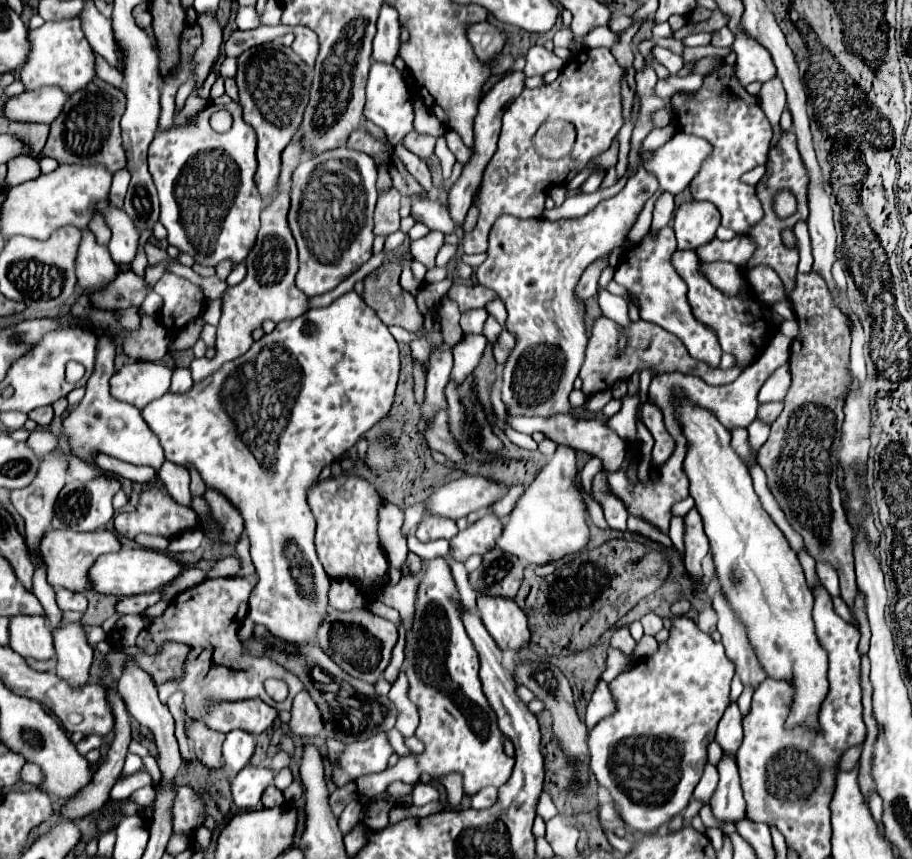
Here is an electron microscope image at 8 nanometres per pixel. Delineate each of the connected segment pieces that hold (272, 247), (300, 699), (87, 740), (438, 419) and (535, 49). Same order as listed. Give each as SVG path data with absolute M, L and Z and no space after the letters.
M277 195L271 205L261 213L261 229L255 247L245 259L247 277L235 285L227 287L223 293L223 315L217 327L217 355L213 359L197 359L191 363L189 371L193 383L207 379L211 373L219 371L227 361L233 361L251 349L253 331L261 327L265 321L287 321L307 313L309 299L301 293L295 285L297 275L297 247L287 225L287 211L289 211L289 195Z
M303 689L295 699L293 699L293 709L291 709L291 731L301 737L315 737L323 729L323 717L319 713L319 707L315 701L311 701L311 695L307 689Z
M87 735L87 737L83 737L83 739L77 743L77 751L79 751L81 755L85 755L85 753L89 753L91 749L101 747L101 743L103 743L103 737L99 737L99 735Z
M445 411L435 413L435 417L431 417L431 421L427 421L425 439L427 439L427 443L433 451L439 451L439 453L447 455L447 459L451 459L451 461L459 461L463 457L461 449L457 447L457 443L449 435L447 413Z
M533 45L527 53L527 65L525 65L525 75L527 77L533 77L533 75L543 75L547 71L553 71L553 69L561 69L563 67L563 61L549 49L545 49L543 45Z

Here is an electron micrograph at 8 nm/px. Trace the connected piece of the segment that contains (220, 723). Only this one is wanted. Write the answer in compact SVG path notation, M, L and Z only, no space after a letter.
M247 699L239 703L213 705L205 711L203 721L213 731L229 733L243 729L251 735L261 735L277 719L277 711L261 699Z

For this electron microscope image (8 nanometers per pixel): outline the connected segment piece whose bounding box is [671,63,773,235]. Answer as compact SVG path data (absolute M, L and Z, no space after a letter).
M721 65L713 73L705 75L705 85L695 93L695 99L681 95L671 97L677 107L679 129L691 135L699 135L713 143L713 155L703 163L701 171L691 181L693 199L711 201L721 213L721 225L733 229L737 235L749 235L749 231L763 219L763 207L757 197L757 189L743 183L741 175L757 165L767 163L771 143L771 123L759 107L757 97L749 95L739 85L735 69Z

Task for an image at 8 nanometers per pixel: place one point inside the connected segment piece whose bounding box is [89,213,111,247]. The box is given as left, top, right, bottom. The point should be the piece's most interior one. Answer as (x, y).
(98, 228)

